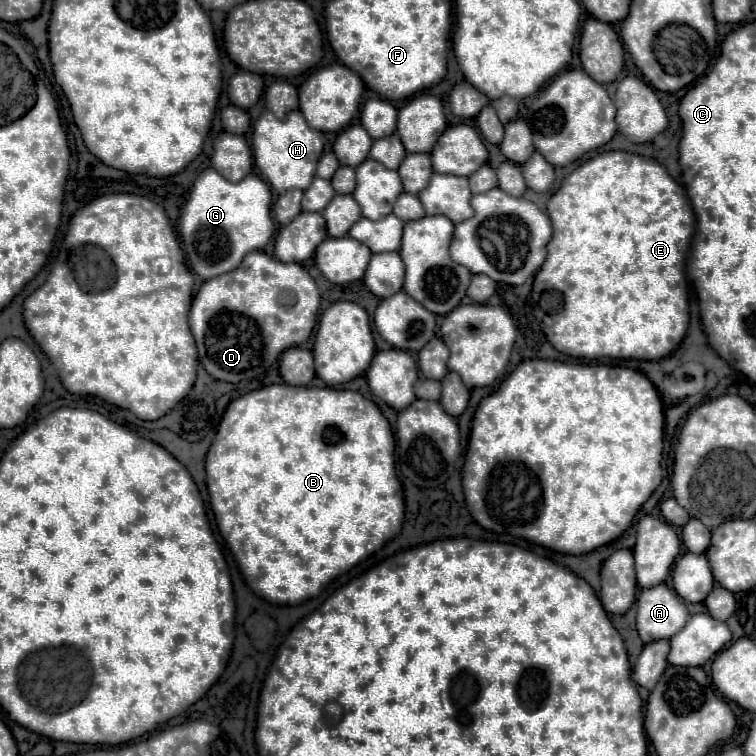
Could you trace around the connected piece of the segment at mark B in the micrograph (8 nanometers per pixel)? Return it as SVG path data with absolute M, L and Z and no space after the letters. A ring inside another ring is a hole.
M268 385L262 389L256 389L252 393L246 393L238 399L234 399L218 427L218 433L214 437L214 443L208 449L206 455L206 485L210 493L210 503L212 511L216 515L216 523L220 529L220 535L228 543L230 551L234 553L240 571L252 591L256 595L262 595L264 599L278 603L278 605L298 605L312 599L320 593L320 589L332 581L334 577L350 571L354 565L358 565L362 559L370 557L374 551L384 544L394 539L402 529L404 521L404 493L402 485L396 477L396 465L394 465L394 435L390 431L390 423L382 415L380 407L362 397L356 391L346 391L346 389L332 389L332 387L292 387L292 385ZM378 449L388 449L384 453L378 453Z

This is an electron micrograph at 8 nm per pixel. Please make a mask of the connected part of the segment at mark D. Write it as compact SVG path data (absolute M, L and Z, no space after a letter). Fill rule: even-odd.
M252 251L244 257L242 265L238 269L234 269L232 273L224 273L220 277L206 281L192 301L190 329L196 339L200 363L214 379L220 379L220 381L238 383L244 379L254 379L254 377L262 375L278 359L278 355L282 351L286 351L294 345L302 345L310 337L310 333L316 325L318 307L320 307L318 287L302 265L280 263L274 257L266 255L264 251ZM280 295L288 295L294 301L294 305L282 307L278 303Z

